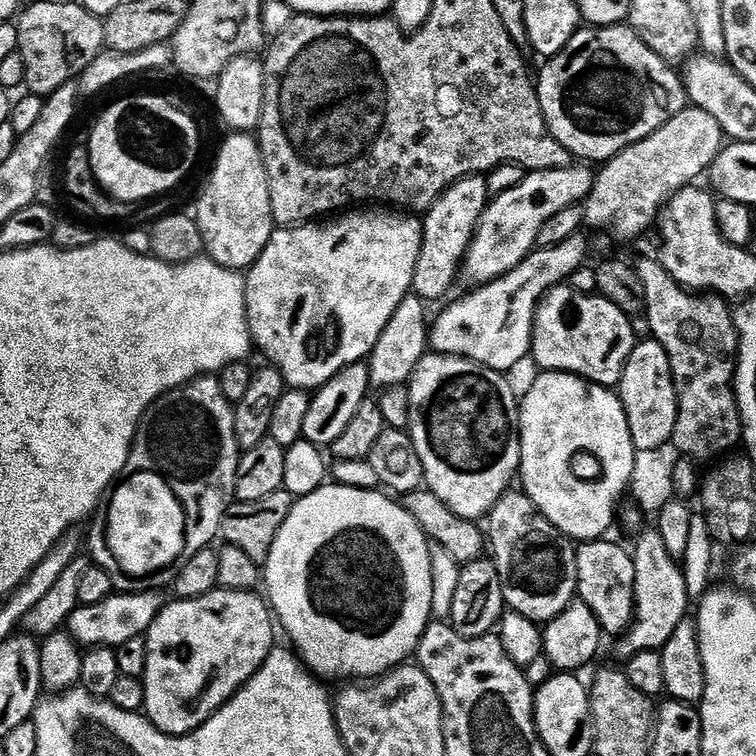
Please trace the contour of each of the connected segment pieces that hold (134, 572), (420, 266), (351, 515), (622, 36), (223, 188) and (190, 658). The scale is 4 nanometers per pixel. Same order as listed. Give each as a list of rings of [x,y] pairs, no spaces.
[[[129,471],[103,497],[102,504],[108,507],[108,521],[103,524],[102,521],[93,519],[92,532],[100,536],[101,542],[104,543],[104,548],[108,551],[108,560],[112,563],[111,571],[117,577],[148,576],[171,562],[172,551],[182,551],[184,544],[186,548],[186,536],[183,531],[159,532],[156,529],[167,522],[168,515],[172,512],[172,504],[174,508],[172,488],[157,472]]]
[[[483,175],[465,176],[463,180],[450,185],[434,201],[431,208],[427,209],[422,220],[424,236],[411,287],[411,291],[421,300],[436,300],[447,294],[452,283],[457,283],[460,266],[464,263],[464,254],[468,251],[473,232],[476,231],[476,221],[480,218],[487,196],[488,186]]]
[[[301,438],[290,445],[284,454],[283,491],[304,497],[289,510],[280,529],[275,529],[272,545],[262,564],[262,584],[265,589],[268,587],[268,600],[276,611],[281,629],[286,627],[288,620],[300,620],[300,624],[320,624],[320,616],[308,608],[308,596],[304,596],[304,564],[308,564],[308,556],[312,556],[312,552],[316,552],[316,548],[320,548],[320,544],[336,532],[336,528],[348,528],[348,524],[372,524],[372,528],[380,528],[380,532],[384,532],[384,536],[400,548],[400,560],[404,560],[408,584],[434,584],[433,549],[420,524],[414,522],[401,503],[396,501],[395,504],[392,501],[395,499],[383,491],[351,488],[343,482],[316,488],[324,480],[324,456],[320,452],[323,451],[317,445]]]
[[[624,22],[609,24],[607,28],[577,31],[568,47],[559,56],[551,57],[550,64],[556,71],[548,76],[548,84],[552,88],[539,83],[535,85],[540,113],[550,135],[576,158],[585,156],[588,160],[607,162],[620,149],[629,148],[654,134],[654,130],[686,107],[686,93],[677,69],[675,72],[664,57],[650,50],[650,46],[646,46],[646,42],[642,42],[634,29]]]
[[[232,134],[229,137],[221,146],[216,165],[196,200],[194,219],[207,259],[224,268],[247,270],[262,254],[274,231],[268,175],[264,172],[264,158],[255,135]]]
[[[217,587],[211,592],[196,594],[191,598],[173,599],[173,604],[165,603],[161,607],[143,641],[143,711],[155,728],[166,733],[173,731],[172,724],[188,724],[184,726],[192,730],[201,728],[211,718],[212,713],[225,707],[259,669],[260,664],[268,657],[270,645],[273,643],[272,616],[256,595],[252,590],[235,592],[232,588]]]

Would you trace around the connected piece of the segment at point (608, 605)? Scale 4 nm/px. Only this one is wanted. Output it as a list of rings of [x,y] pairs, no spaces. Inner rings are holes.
[[[608,538],[598,540],[585,539],[577,543],[576,576],[574,592],[580,601],[592,608],[605,633],[623,633],[632,620],[632,587],[634,586],[634,562],[627,551],[623,552]]]

